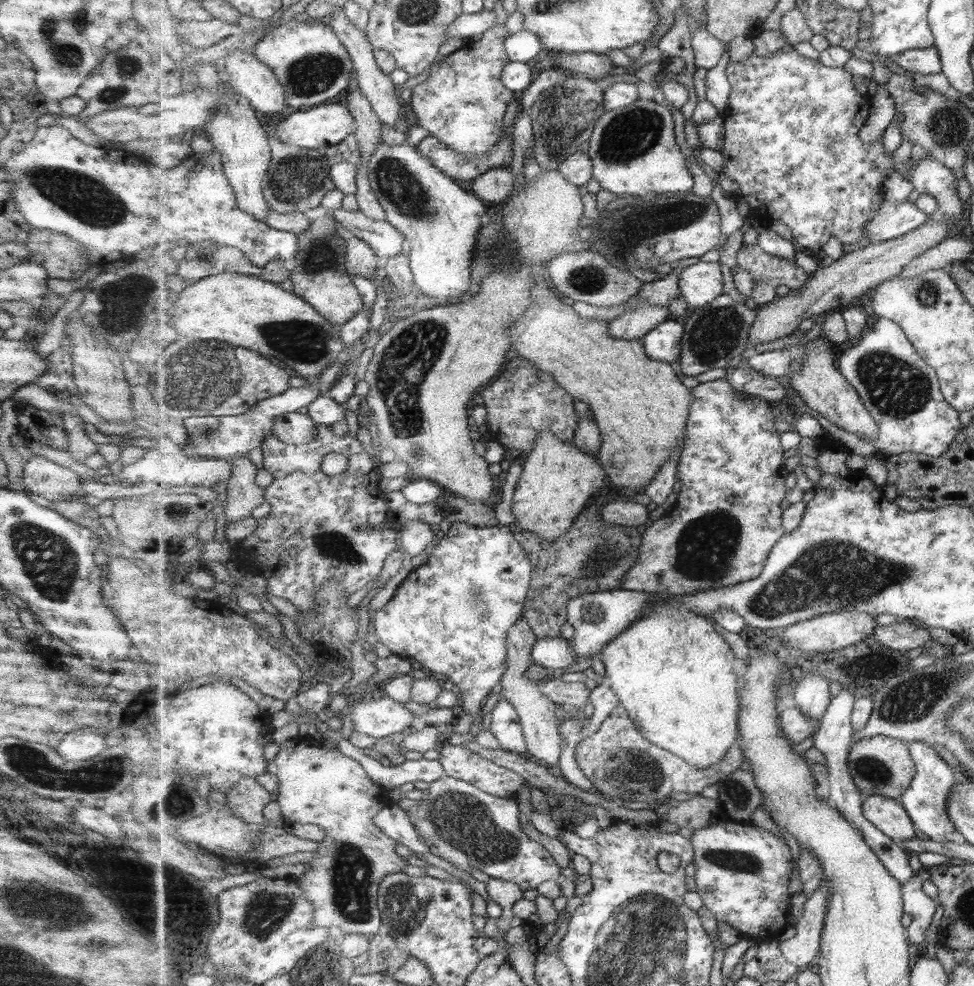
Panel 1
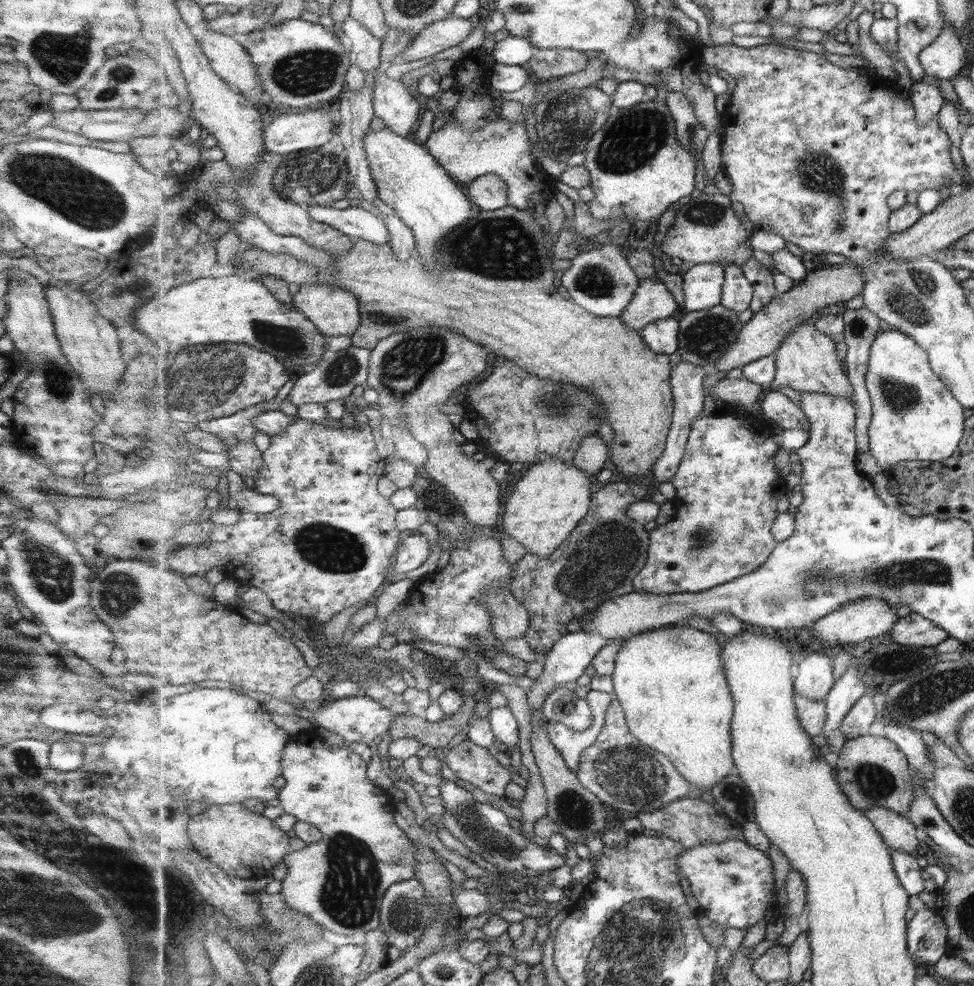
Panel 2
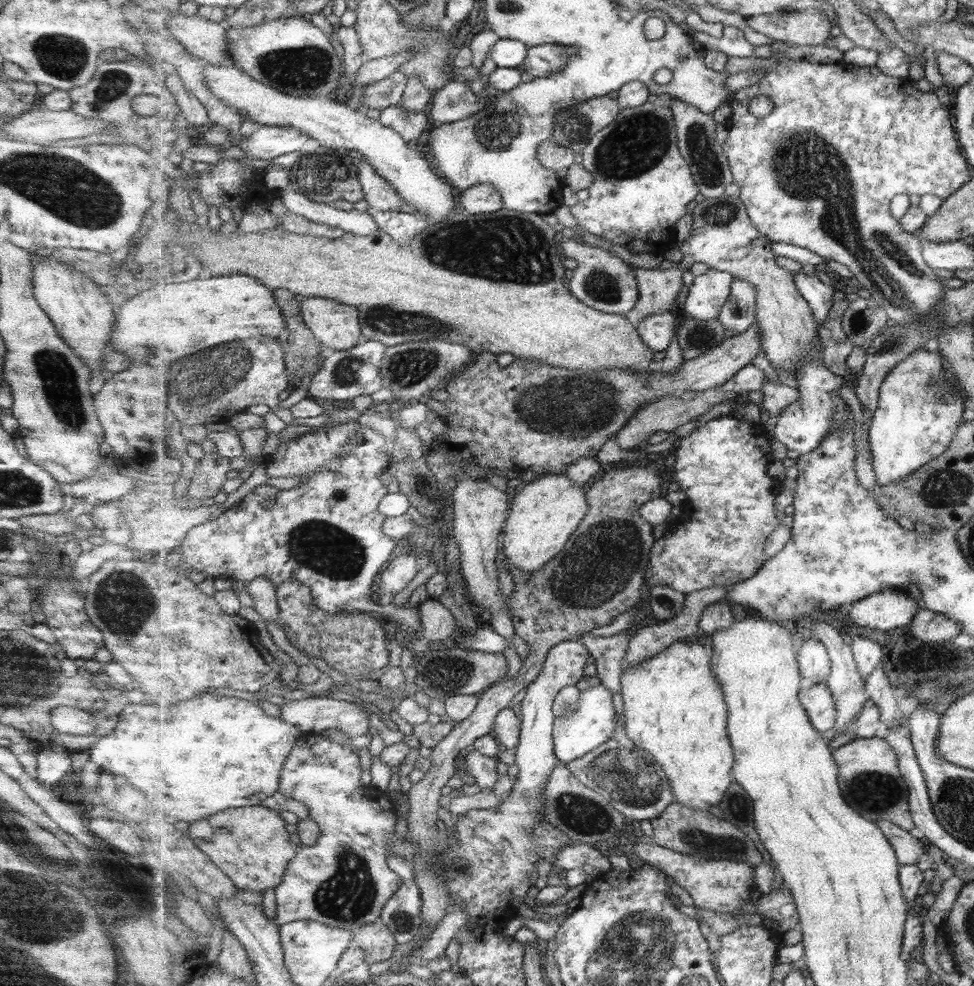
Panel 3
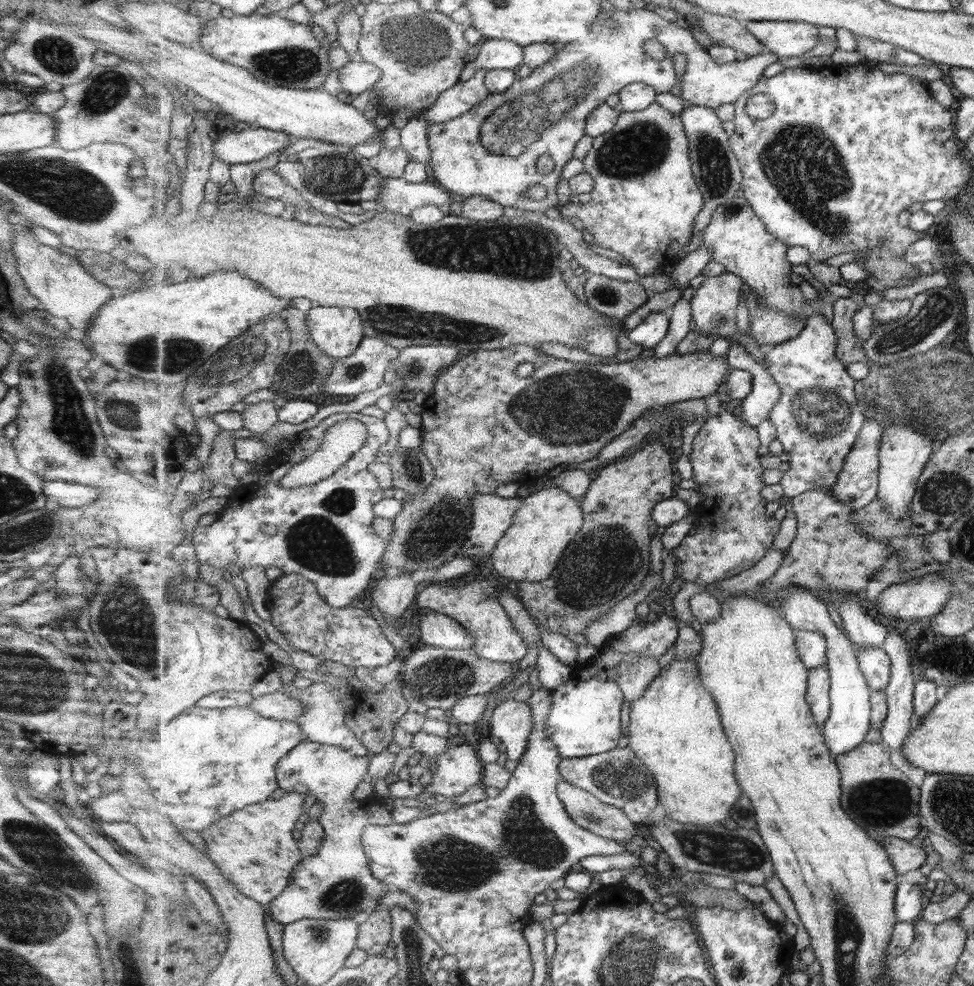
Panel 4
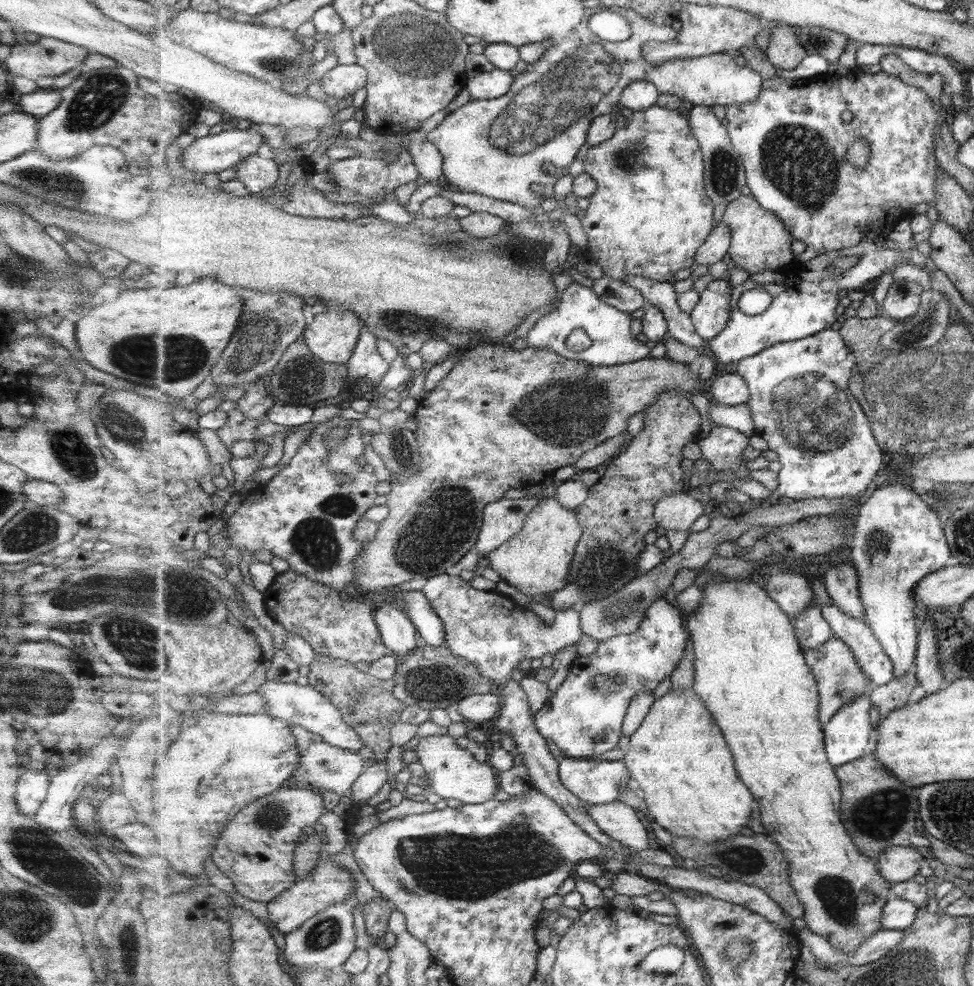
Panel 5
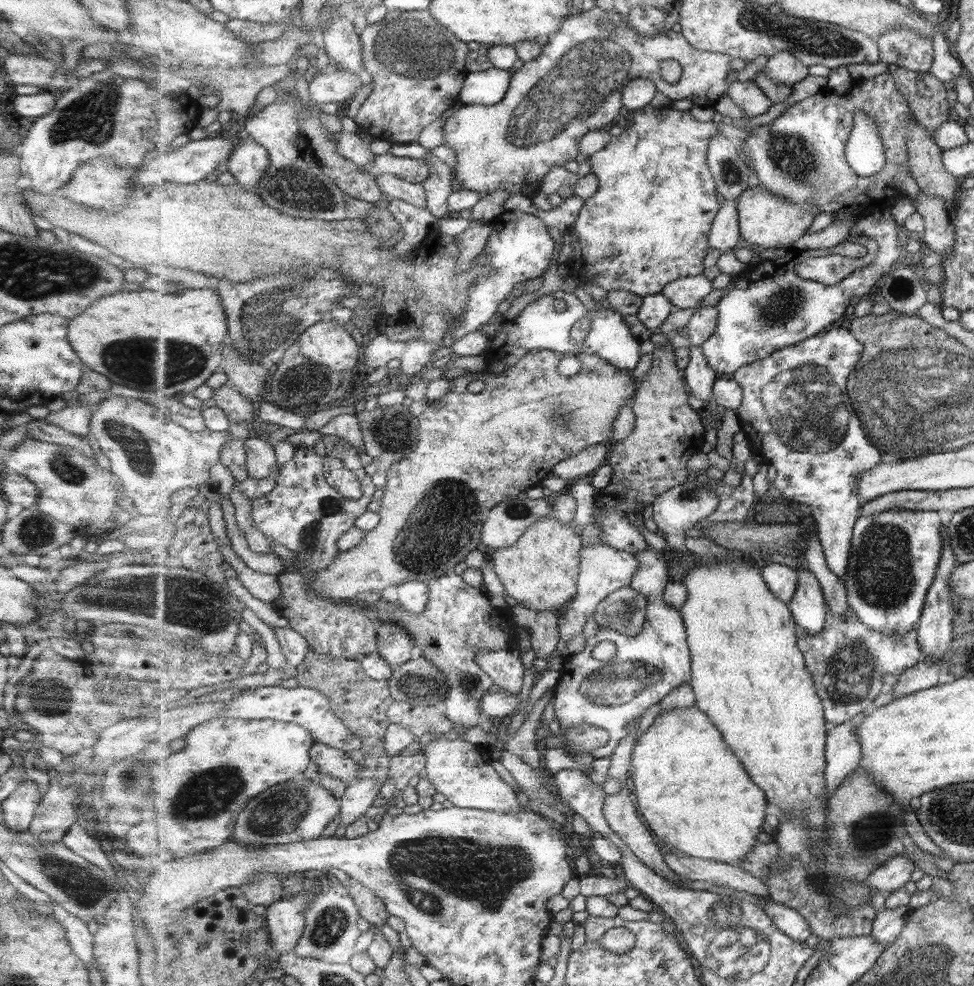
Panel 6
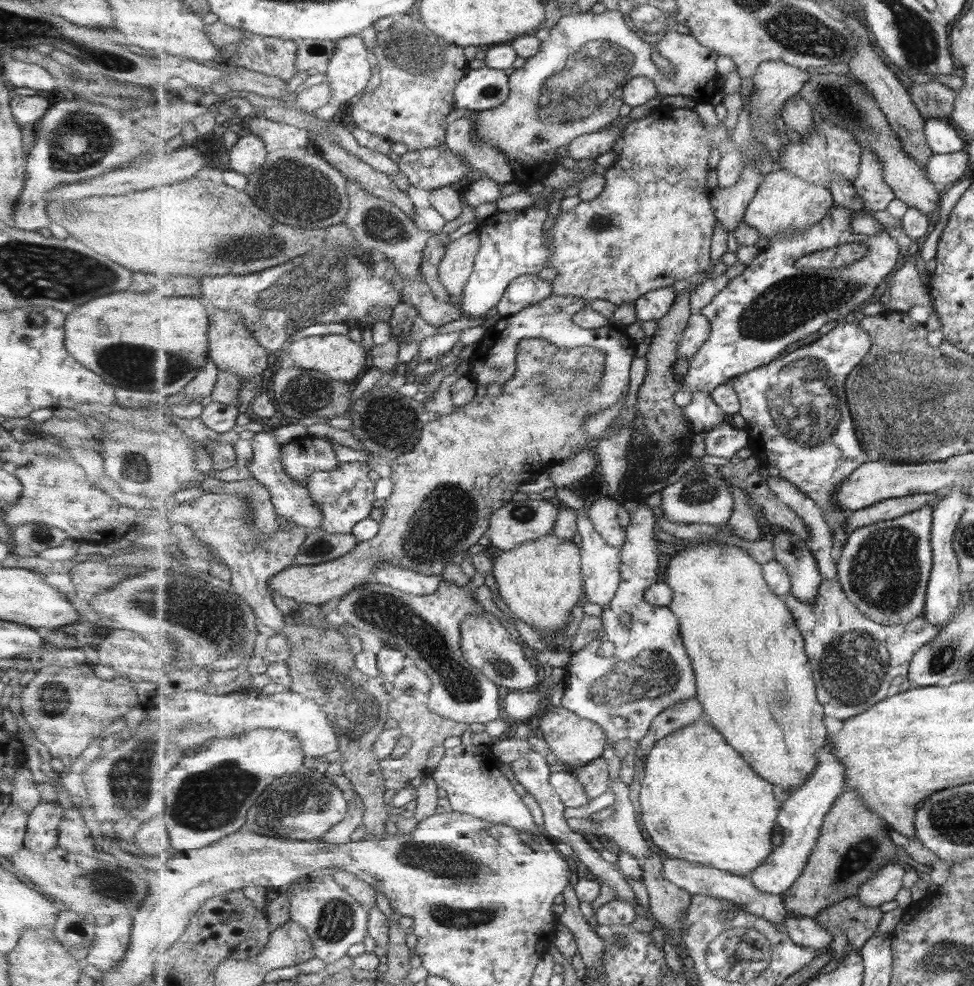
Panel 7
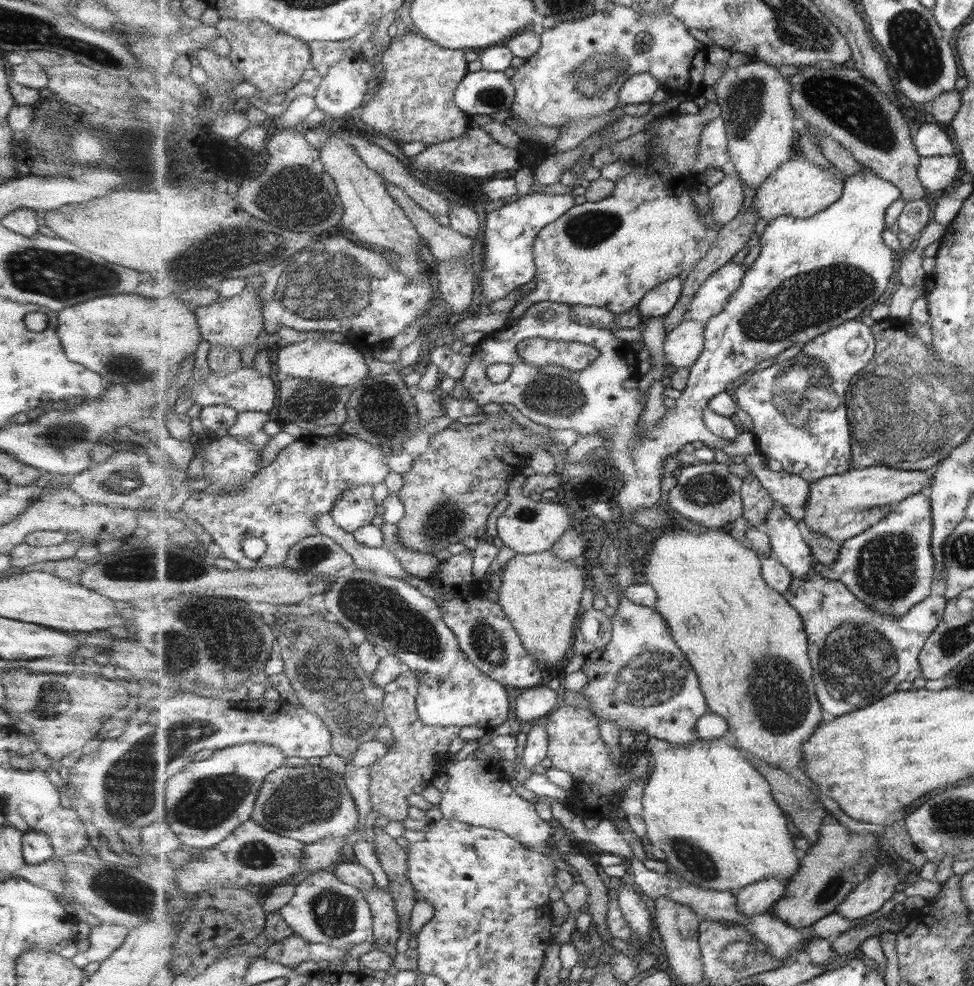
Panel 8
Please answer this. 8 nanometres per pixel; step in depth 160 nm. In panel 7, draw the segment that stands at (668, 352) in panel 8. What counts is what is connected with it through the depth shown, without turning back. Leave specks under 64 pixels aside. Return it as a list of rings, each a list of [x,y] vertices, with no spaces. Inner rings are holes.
[[[697,313],[690,316],[683,339],[679,342],[678,358],[691,360],[697,356],[699,350],[709,341],[712,334],[712,322],[703,314]]]

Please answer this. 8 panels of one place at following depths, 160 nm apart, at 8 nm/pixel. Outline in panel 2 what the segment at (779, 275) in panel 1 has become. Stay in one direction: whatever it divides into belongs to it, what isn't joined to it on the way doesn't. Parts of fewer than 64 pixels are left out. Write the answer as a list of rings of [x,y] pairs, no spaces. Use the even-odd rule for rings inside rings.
[[[750,256],[744,262],[742,269],[755,289],[750,309],[753,313],[759,312],[777,296],[773,274],[771,274],[769,268],[760,265],[759,260],[755,256]]]

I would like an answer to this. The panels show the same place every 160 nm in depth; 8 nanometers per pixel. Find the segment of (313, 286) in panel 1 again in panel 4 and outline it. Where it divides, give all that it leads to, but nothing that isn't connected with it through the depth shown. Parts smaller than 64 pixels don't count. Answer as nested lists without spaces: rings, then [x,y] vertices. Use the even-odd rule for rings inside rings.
[[[313,304],[307,315],[306,323],[315,344],[335,360],[353,356],[366,338],[365,320],[353,308]]]

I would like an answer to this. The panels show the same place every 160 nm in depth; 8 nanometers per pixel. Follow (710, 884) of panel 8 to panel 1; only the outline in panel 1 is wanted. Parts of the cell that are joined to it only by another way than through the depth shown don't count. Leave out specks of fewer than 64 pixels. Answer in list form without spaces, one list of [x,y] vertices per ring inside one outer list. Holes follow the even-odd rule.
[[[659,599],[647,609],[647,614],[641,620],[629,625],[617,638],[604,646],[600,656],[605,666],[608,685],[618,694],[622,705],[629,711],[631,718],[645,738],[657,746],[665,747],[665,750],[673,751],[673,754],[679,755],[698,769],[709,768],[726,757],[728,750],[732,748],[738,738],[737,720],[740,720],[740,711],[742,710],[740,661],[729,641],[720,634],[708,618],[693,614],[689,608],[685,608],[685,605],[681,603],[670,603],[665,599]]]

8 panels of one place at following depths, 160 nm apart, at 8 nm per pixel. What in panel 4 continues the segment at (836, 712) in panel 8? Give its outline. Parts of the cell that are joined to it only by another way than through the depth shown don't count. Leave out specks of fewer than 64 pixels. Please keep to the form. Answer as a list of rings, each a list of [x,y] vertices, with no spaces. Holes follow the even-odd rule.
[[[820,666],[812,668],[807,674],[807,704],[810,704],[817,724],[825,724],[831,714],[831,700],[829,700],[829,668]]]

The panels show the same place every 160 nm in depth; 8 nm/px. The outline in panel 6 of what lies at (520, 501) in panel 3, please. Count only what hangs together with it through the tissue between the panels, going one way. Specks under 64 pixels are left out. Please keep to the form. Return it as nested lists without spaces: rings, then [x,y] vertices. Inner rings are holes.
[[[565,490],[553,495],[551,500],[553,514],[534,522],[513,546],[495,550],[489,557],[509,596],[537,612],[552,612],[571,602],[581,580],[581,552],[585,546],[580,531],[571,524],[579,506],[578,500]]]

